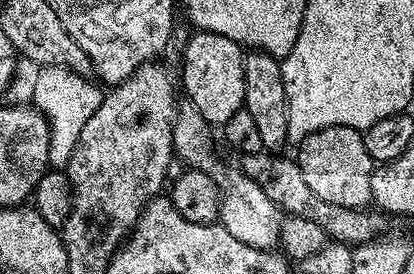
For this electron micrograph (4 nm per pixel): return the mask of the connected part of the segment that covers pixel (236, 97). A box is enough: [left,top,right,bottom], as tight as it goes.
[180,31,245,127]

